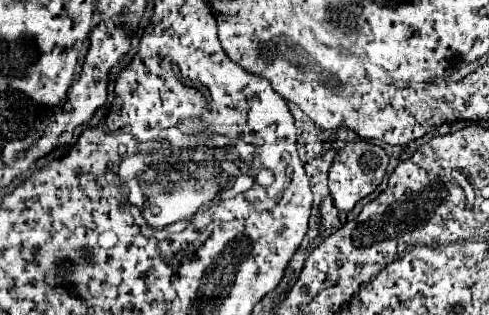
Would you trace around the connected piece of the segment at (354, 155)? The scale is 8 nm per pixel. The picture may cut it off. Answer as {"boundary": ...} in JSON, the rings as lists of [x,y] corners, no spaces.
{"boundary":[[[357,141],[357,143],[347,143],[337,157],[333,159],[333,165],[329,169],[329,191],[333,197],[333,203],[337,209],[349,213],[357,201],[373,193],[373,187],[377,187],[387,171],[389,165],[389,155],[385,153],[383,147],[367,141]]]}

